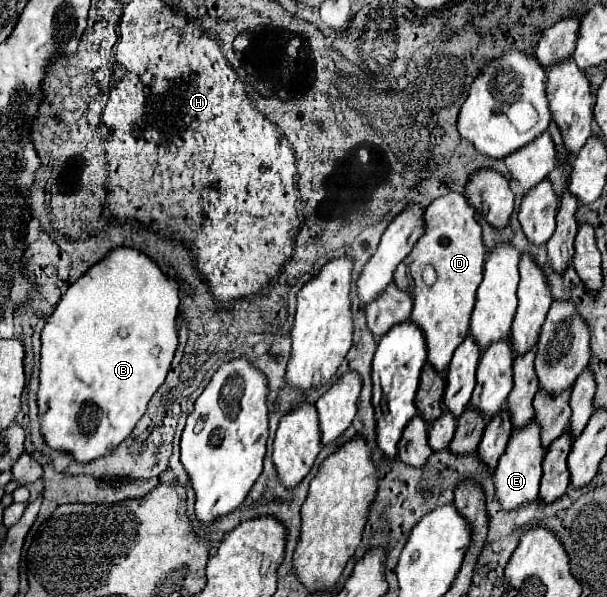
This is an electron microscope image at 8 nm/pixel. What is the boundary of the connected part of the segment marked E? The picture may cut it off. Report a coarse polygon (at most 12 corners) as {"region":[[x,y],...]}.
{"region":[[540,424],[512,430],[494,482],[504,510],[538,496]]}

